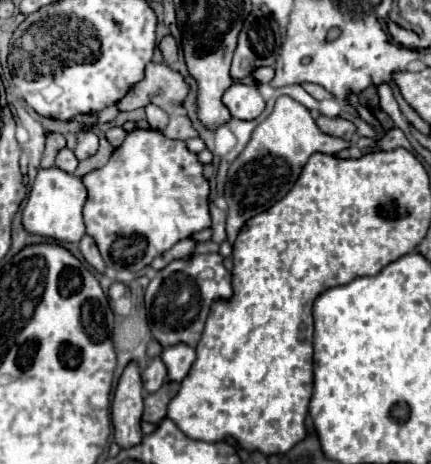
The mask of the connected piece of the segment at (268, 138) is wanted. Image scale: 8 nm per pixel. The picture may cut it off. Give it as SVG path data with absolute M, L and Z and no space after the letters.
M280 96L274 104L272 114L254 128L250 142L228 170L228 180L224 190L224 198L228 202L228 216L226 216L228 242L232 244L236 240L246 220L268 210L290 192L306 160L314 152L336 154L344 148L348 148L346 140L330 138L328 134L322 134L318 130L308 108L304 108L300 102L292 100L290 96Z

